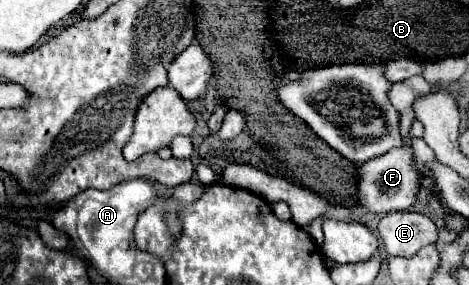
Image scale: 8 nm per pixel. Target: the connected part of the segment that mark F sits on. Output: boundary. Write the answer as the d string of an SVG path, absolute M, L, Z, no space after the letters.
M406 146L390 150L380 158L372 158L358 166L358 202L366 206L370 212L390 214L394 210L408 210L410 204L416 202L420 190L420 174L412 158L412 150Z

